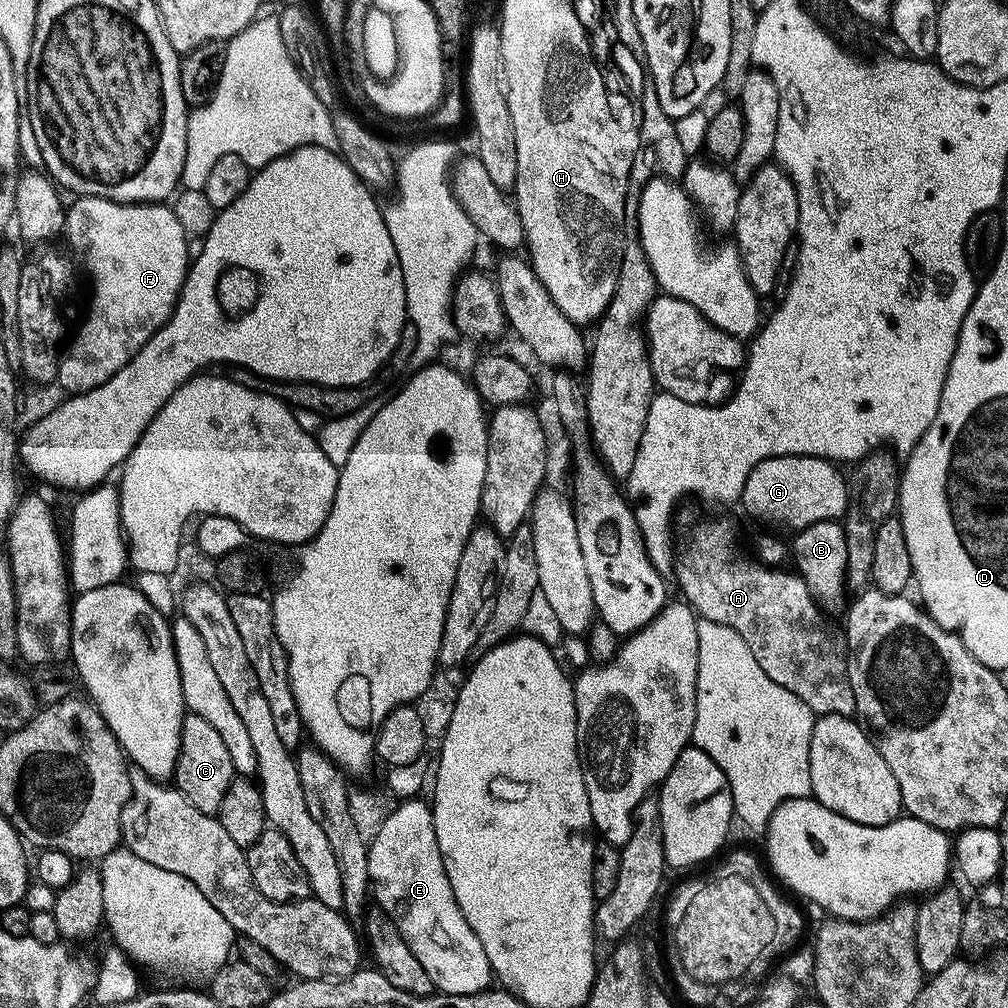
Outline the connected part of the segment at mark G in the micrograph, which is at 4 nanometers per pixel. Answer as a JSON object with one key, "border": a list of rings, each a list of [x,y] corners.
{"border":[[[776,456],[762,462],[750,474],[742,505],[752,516],[777,524],[780,528],[793,528],[800,533],[815,523],[843,521],[848,515],[850,484],[833,461],[813,456]]]}

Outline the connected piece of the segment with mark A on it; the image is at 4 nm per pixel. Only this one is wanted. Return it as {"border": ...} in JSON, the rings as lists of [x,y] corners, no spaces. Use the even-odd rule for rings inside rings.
{"border":[[[708,520],[692,532],[684,553],[679,553],[674,564],[674,576],[684,591],[683,599],[691,604],[692,611],[700,620],[709,620],[715,624],[734,630],[750,646],[754,658],[766,670],[770,682],[778,682],[790,694],[802,698],[806,706],[817,717],[840,715],[855,717],[856,695],[854,686],[850,686],[850,666],[848,665],[848,638],[834,625],[828,624],[829,617],[821,611],[799,574],[784,572],[780,568],[767,568],[764,563],[751,564],[746,557],[740,556],[740,544],[732,533],[732,524],[728,520]]]}

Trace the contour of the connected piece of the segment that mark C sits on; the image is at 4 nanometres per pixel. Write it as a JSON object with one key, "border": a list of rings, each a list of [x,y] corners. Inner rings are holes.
{"border":[[[189,715],[182,730],[182,746],[174,777],[175,787],[189,802],[198,806],[202,814],[219,817],[227,791],[237,779],[238,773],[230,758],[230,750],[226,750],[226,742],[222,742],[218,730],[214,730],[214,726],[206,722],[206,718]]]}

